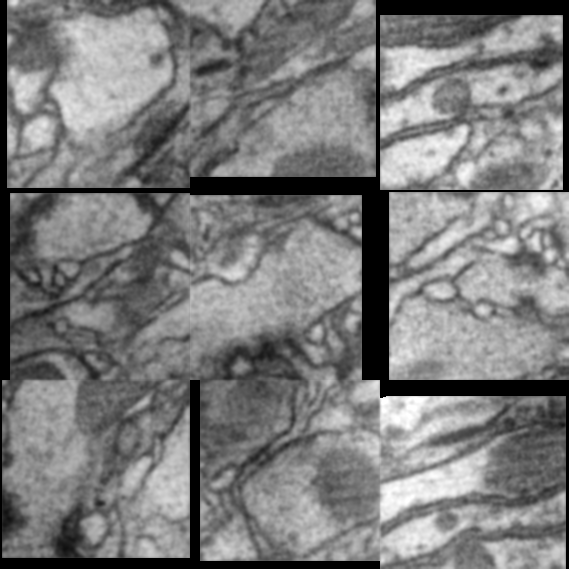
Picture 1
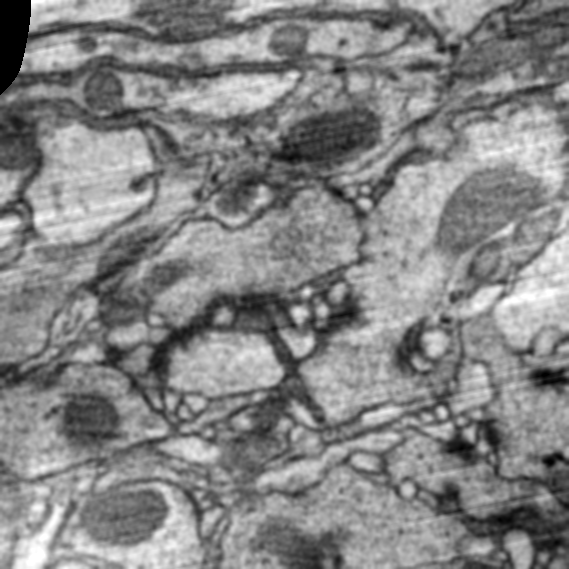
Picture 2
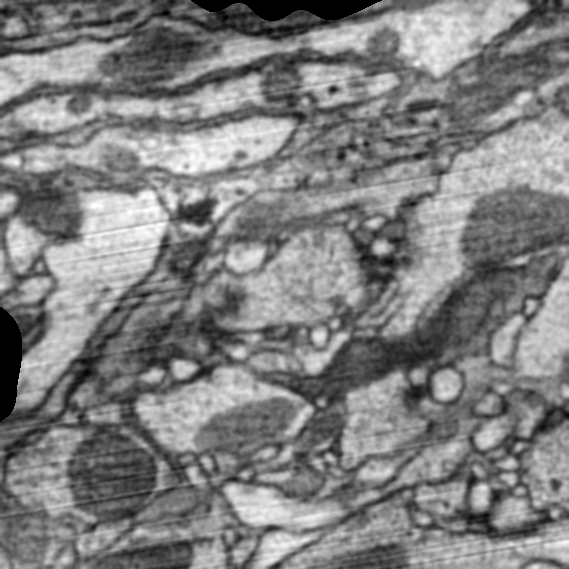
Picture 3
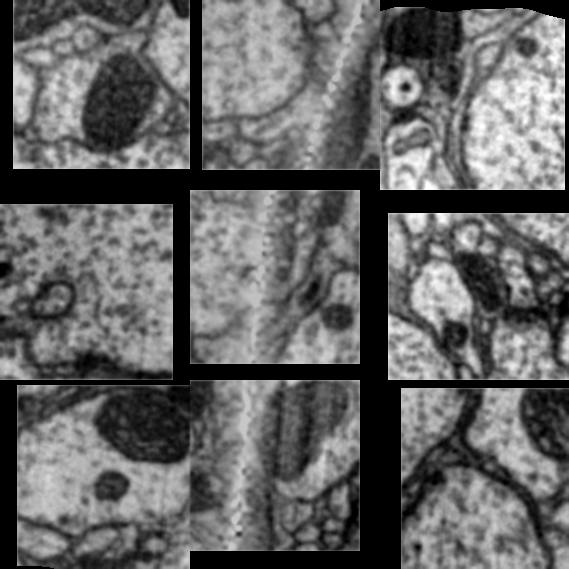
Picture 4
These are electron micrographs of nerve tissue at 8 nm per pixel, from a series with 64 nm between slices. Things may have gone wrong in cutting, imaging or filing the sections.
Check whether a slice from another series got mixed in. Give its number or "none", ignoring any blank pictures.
4

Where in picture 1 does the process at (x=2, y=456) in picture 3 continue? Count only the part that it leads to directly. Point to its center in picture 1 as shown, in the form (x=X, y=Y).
(x=229, y=476)

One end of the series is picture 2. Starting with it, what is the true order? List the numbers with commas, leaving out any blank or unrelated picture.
2, 1, 3

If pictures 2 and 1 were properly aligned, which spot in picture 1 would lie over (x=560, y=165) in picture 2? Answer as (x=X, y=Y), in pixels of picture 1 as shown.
(x=366, y=137)

